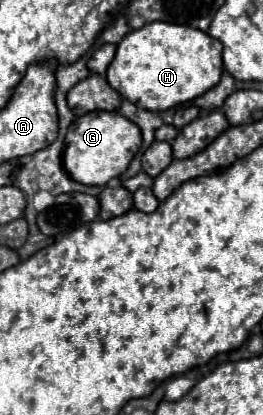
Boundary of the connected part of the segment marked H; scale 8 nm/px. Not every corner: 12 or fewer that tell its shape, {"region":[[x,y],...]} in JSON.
{"region":[[153,21],[121,39],[107,81],[165,111],[223,73],[223,45]]}

